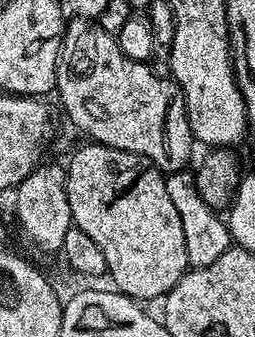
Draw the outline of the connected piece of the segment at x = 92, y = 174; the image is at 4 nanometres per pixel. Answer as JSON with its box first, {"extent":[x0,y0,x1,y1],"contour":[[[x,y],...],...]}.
{"extent":[64,144,188,299],"contour":[[[85,144],[64,170],[73,225],[79,226],[104,252],[113,289],[132,299],[161,299],[188,267],[184,227],[168,196],[166,174],[152,160],[111,146]]]}

